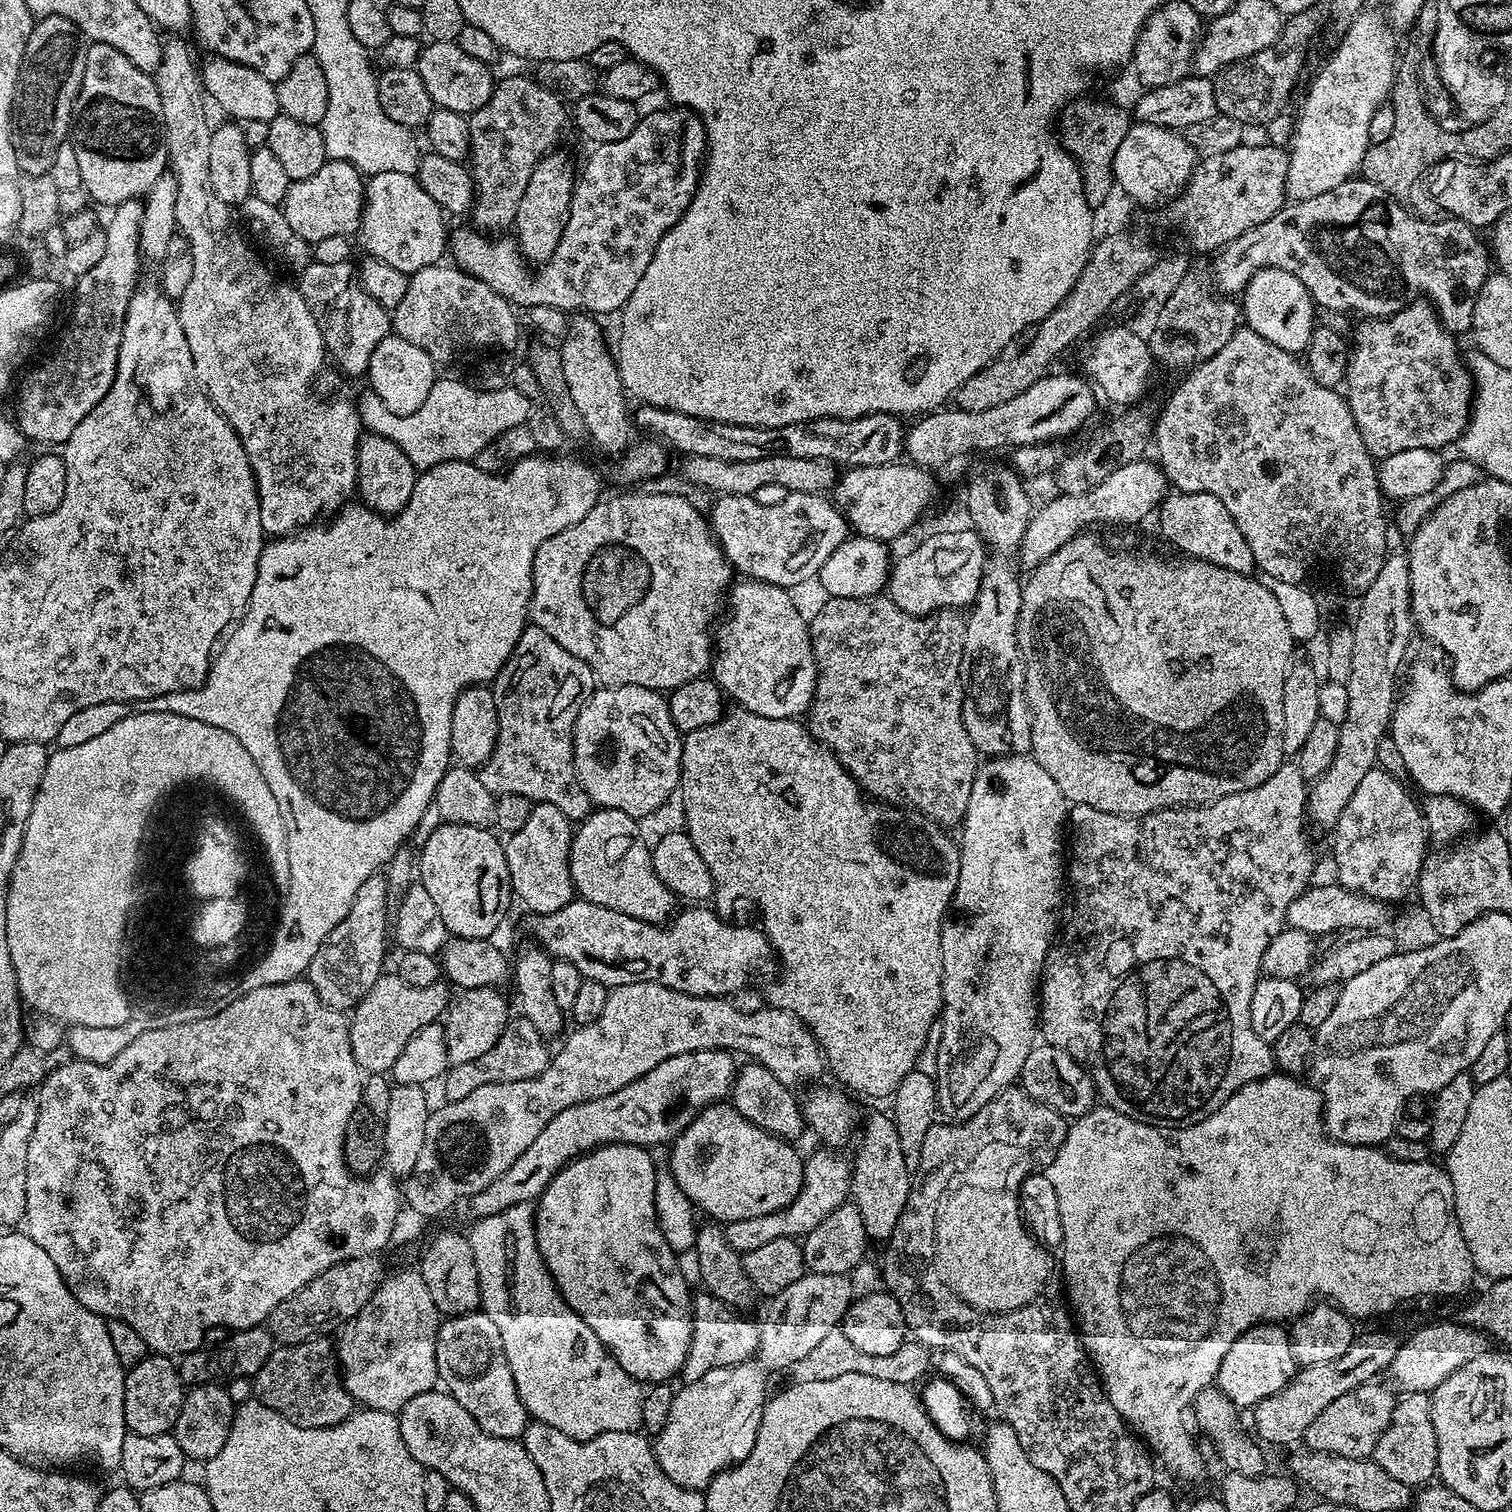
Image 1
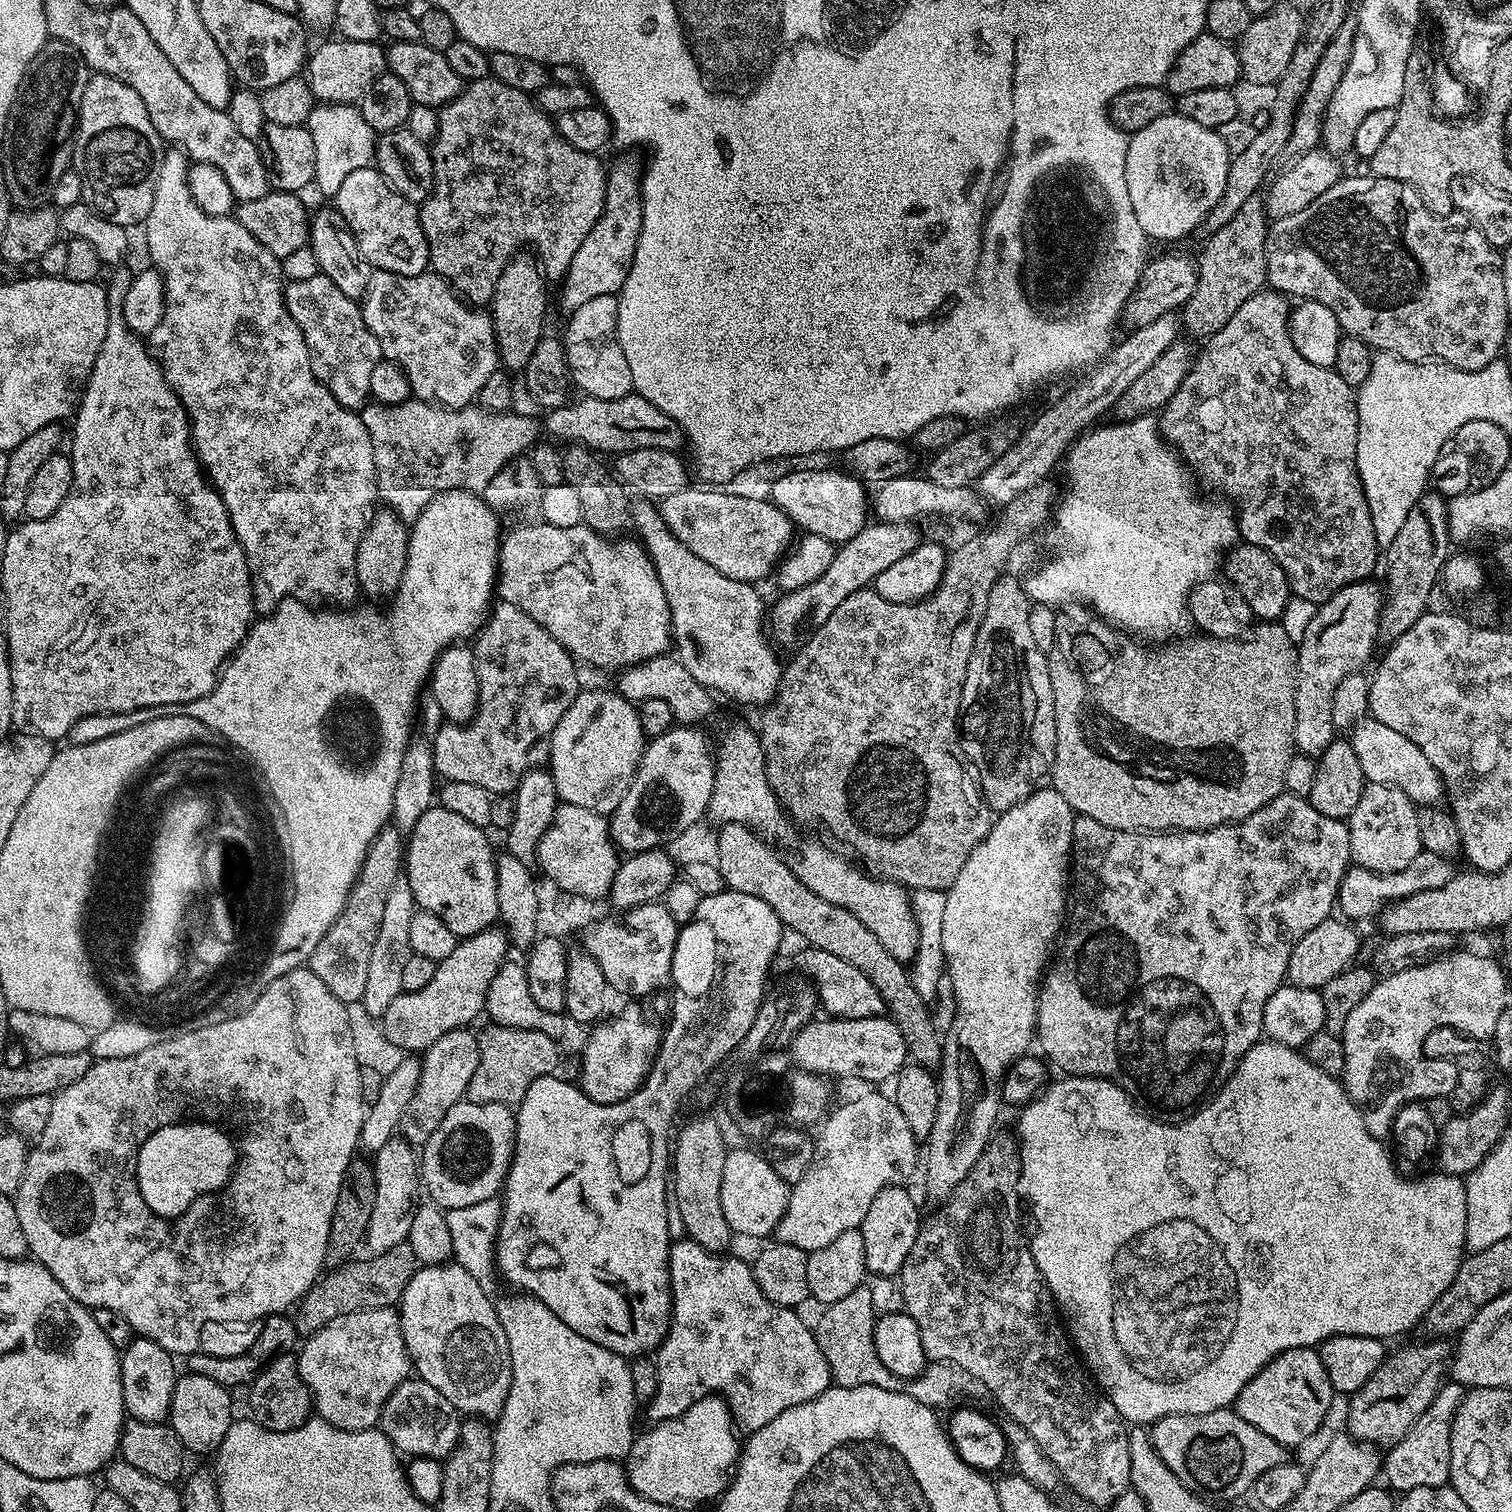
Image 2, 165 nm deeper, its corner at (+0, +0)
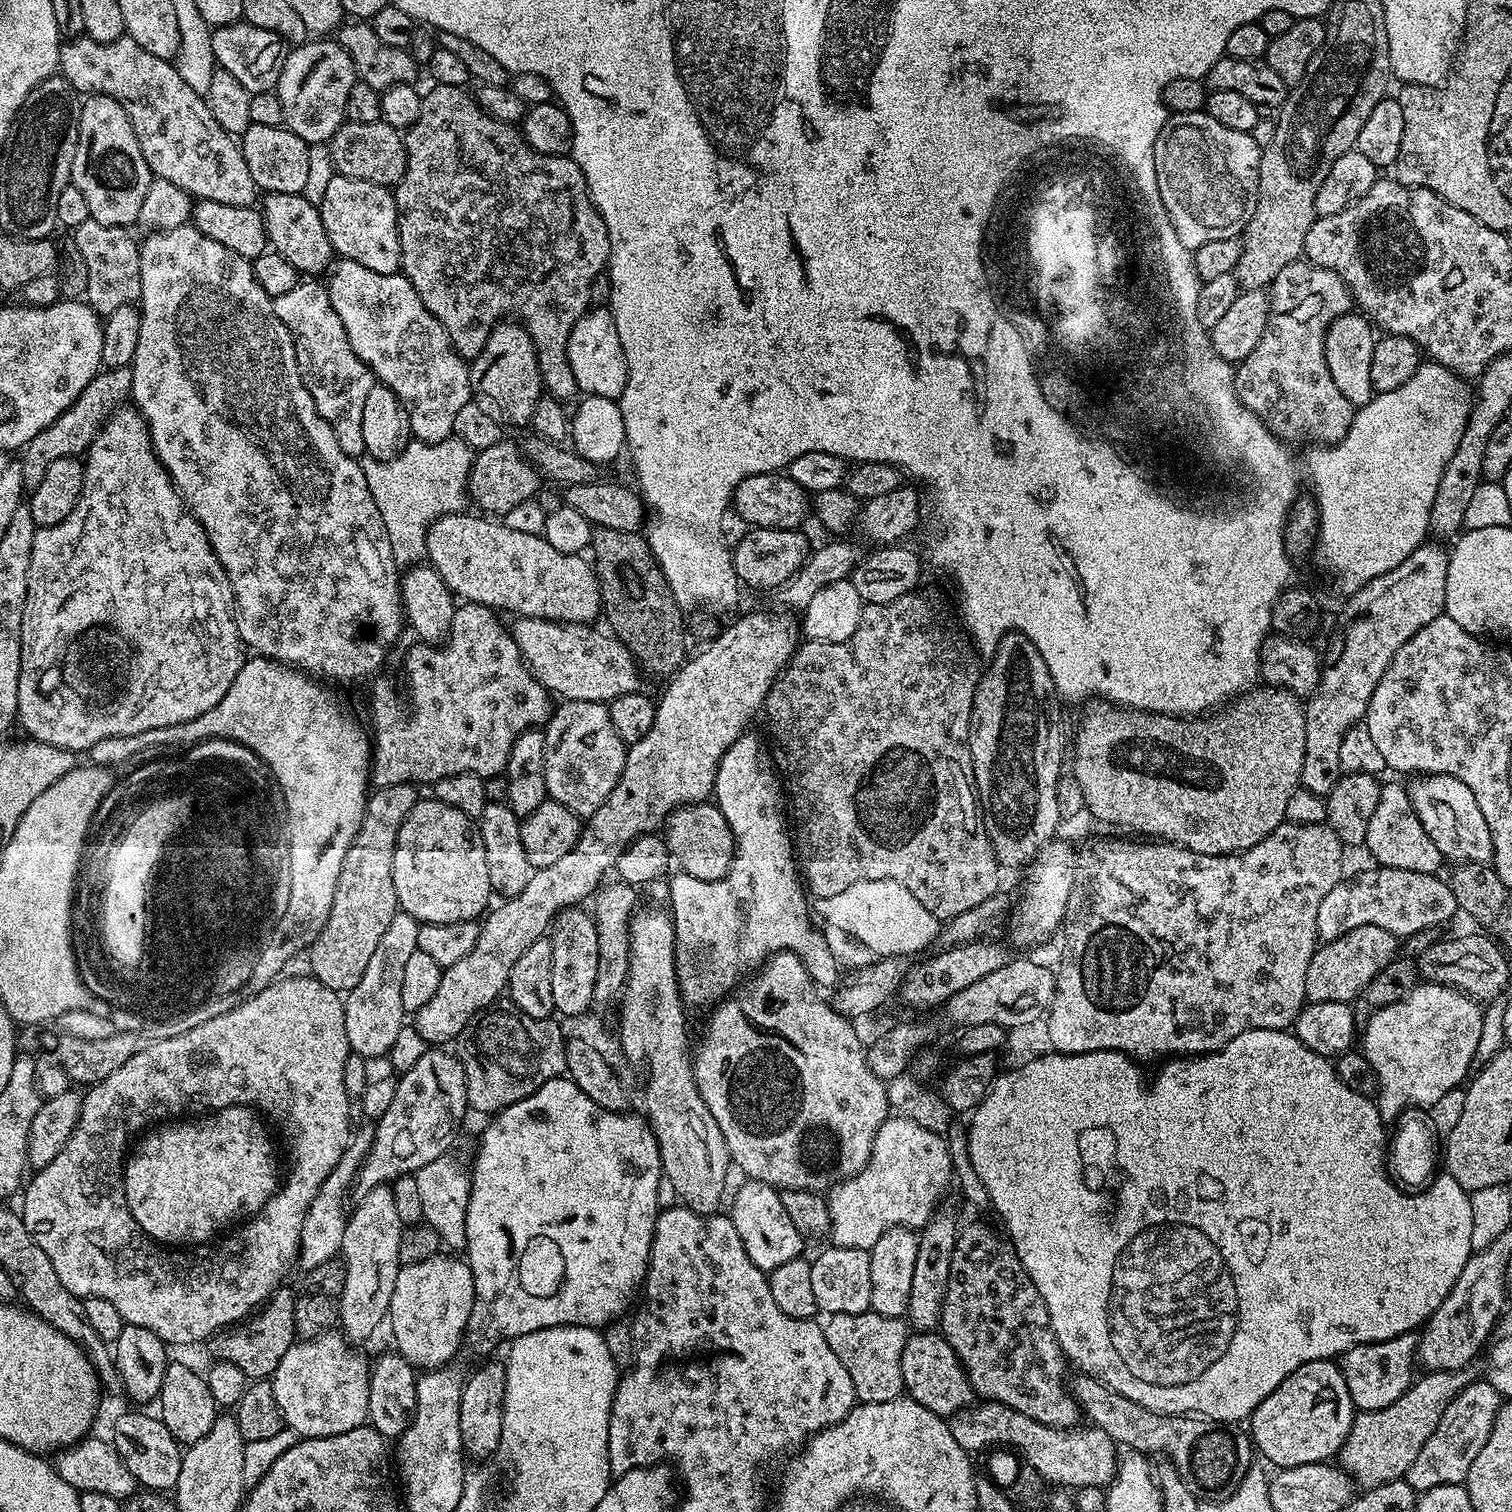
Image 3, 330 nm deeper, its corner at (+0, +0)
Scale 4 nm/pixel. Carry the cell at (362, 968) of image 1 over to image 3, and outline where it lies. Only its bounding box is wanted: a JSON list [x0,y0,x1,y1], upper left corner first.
[306,784,418,994]

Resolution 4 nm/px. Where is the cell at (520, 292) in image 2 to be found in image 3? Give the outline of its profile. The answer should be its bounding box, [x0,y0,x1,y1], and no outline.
[470,323,545,425]

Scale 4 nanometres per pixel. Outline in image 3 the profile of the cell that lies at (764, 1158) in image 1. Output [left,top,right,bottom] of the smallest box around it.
[730,1179,806,1274]

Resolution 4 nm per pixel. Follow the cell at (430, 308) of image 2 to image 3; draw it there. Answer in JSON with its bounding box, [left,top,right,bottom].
[326,259,474,443]

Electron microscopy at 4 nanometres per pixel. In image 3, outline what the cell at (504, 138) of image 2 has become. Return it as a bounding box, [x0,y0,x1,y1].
[395,83,610,402]

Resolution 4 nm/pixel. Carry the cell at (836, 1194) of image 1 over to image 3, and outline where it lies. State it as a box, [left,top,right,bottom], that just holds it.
[826,1114,954,1250]

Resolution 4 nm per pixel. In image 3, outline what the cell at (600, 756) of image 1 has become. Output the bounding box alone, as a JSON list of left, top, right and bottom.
[546,701,628,816]

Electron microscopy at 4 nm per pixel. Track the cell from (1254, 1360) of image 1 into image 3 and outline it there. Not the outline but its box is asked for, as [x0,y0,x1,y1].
[1250,1360,1353,1469]

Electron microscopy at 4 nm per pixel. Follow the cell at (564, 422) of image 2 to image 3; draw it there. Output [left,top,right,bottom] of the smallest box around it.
[468,438,542,518]

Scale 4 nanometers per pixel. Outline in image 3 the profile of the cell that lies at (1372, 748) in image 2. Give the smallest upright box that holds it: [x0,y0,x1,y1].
[1407,772,1492,865]

